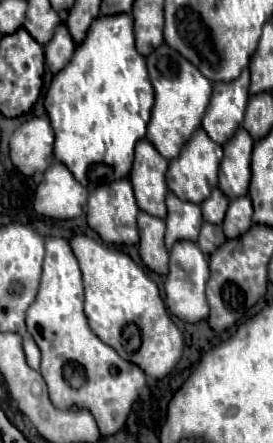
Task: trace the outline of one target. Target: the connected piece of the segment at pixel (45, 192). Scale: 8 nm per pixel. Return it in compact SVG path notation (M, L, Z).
M54 162L36 188L34 210L38 214L70 220L82 214L88 200L88 190L76 182L72 172L62 164Z

